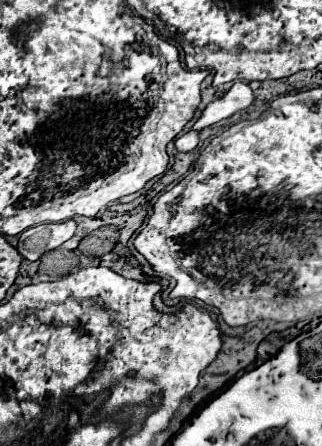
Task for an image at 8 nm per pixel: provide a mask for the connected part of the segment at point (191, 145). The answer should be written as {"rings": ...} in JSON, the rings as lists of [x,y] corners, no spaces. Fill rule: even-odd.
{"rings":[[[190,130],[190,132],[176,138],[176,150],[178,152],[192,152],[198,146],[198,140],[200,140],[200,132]]]}

